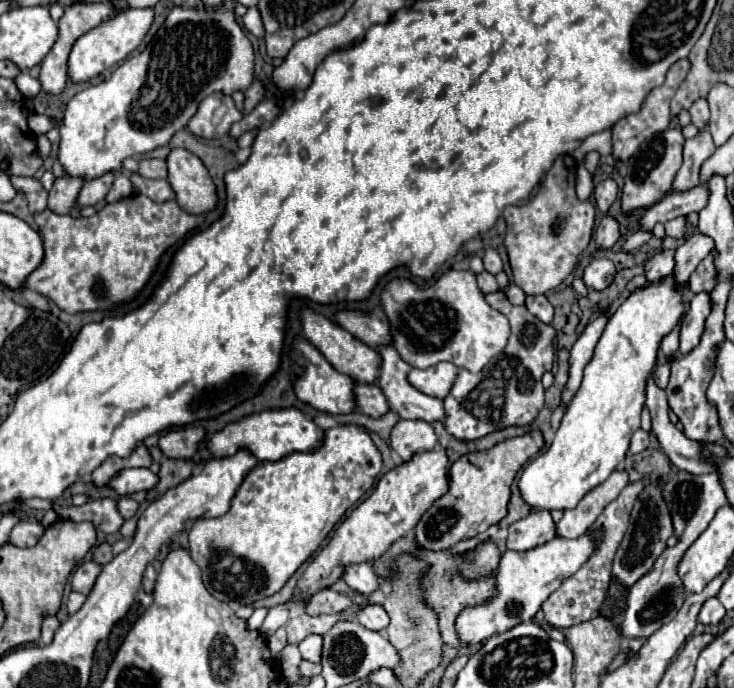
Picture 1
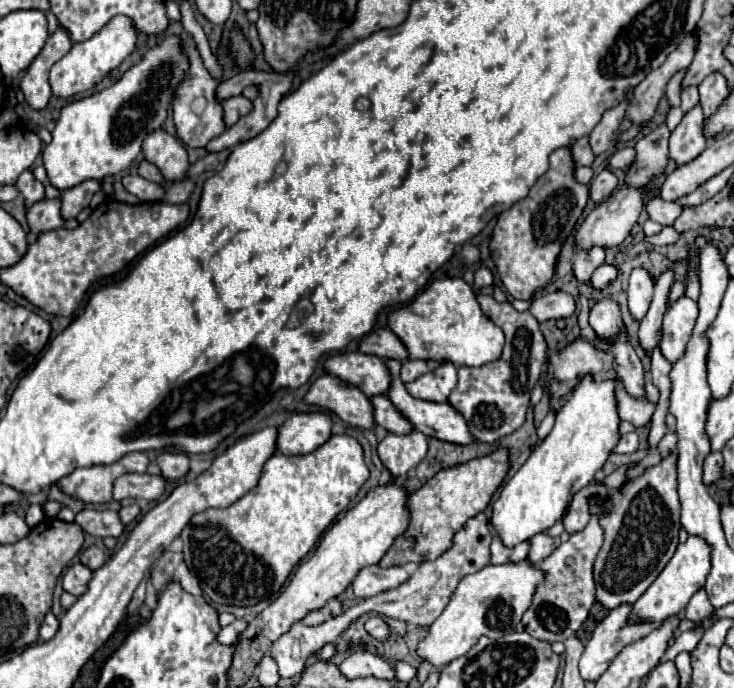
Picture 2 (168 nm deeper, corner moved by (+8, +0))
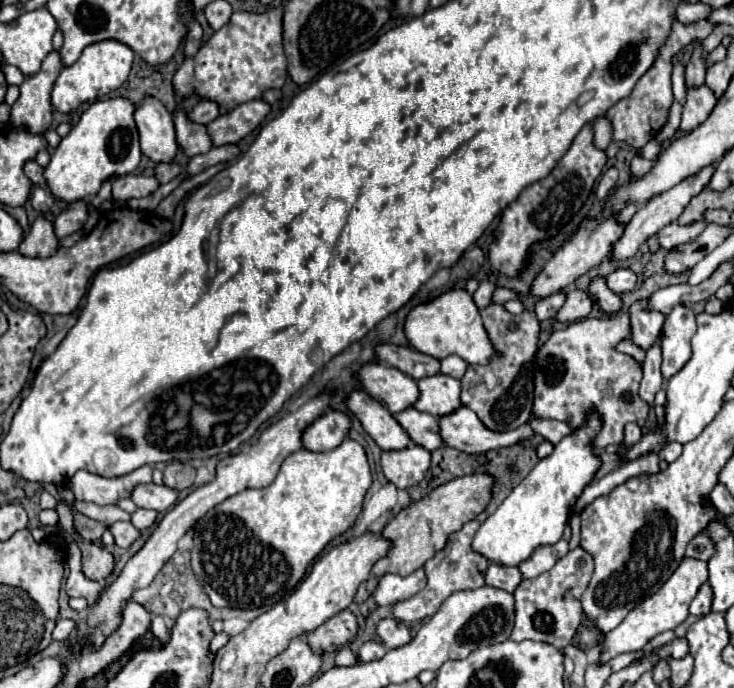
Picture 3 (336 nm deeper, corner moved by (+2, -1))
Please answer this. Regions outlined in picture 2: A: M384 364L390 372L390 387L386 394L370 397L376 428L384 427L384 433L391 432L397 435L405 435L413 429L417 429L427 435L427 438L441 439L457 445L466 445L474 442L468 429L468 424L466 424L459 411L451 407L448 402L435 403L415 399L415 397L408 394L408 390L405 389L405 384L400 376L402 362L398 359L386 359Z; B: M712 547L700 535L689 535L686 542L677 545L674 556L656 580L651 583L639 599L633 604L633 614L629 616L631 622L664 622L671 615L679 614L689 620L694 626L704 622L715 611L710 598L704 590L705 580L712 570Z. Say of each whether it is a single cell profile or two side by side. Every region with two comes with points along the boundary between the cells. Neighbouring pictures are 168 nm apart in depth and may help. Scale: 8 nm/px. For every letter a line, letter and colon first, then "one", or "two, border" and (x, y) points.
A: two, border (386, 394), (385, 396), (391, 404), (413, 428)
B: two, border (703, 588), (700, 588), (689, 599), (681, 612), (682, 614)

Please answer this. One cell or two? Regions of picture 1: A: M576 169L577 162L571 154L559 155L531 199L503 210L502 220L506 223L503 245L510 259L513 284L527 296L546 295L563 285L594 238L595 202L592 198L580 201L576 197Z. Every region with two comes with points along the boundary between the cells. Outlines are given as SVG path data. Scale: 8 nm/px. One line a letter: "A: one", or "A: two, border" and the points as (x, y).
A: one

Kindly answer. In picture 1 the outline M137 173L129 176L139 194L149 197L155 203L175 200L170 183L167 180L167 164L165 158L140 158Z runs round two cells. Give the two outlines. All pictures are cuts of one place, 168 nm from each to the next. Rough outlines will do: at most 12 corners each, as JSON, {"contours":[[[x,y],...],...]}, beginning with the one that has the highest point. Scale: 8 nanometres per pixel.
{"contours":[[[140,158],[141,177],[167,179],[165,158]],[[129,178],[139,194],[155,203],[176,198],[167,179]]]}

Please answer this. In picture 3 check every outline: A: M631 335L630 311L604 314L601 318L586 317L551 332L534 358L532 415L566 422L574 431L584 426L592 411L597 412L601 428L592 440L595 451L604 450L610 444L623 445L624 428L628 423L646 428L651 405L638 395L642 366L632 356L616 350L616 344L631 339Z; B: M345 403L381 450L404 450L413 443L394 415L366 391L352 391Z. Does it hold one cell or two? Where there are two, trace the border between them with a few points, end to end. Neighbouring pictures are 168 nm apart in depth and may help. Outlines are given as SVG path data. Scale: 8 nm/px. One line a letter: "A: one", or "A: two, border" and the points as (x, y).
A: one
B: one

